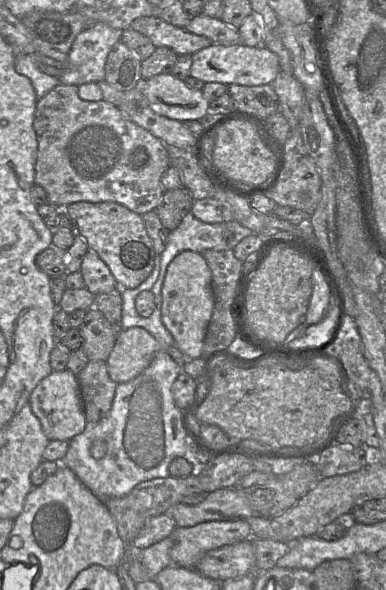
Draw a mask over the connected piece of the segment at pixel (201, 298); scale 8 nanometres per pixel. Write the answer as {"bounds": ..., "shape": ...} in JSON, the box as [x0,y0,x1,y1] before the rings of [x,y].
{"bounds":[161,250,215,364],"shape":[[[185,250],[170,262],[162,287],[161,319],[174,338],[168,353],[179,364],[202,357],[203,343],[215,306],[212,273],[202,253]]]}

